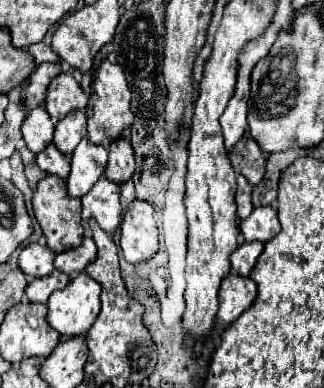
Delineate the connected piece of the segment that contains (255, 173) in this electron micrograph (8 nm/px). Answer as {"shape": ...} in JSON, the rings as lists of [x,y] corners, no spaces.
{"shape":[[[245,133],[245,137],[229,151],[229,159],[231,159],[231,165],[233,169],[239,173],[251,183],[251,185],[257,185],[263,175],[265,175],[265,157],[263,153],[259,151],[259,145],[251,139],[249,133]]]}

